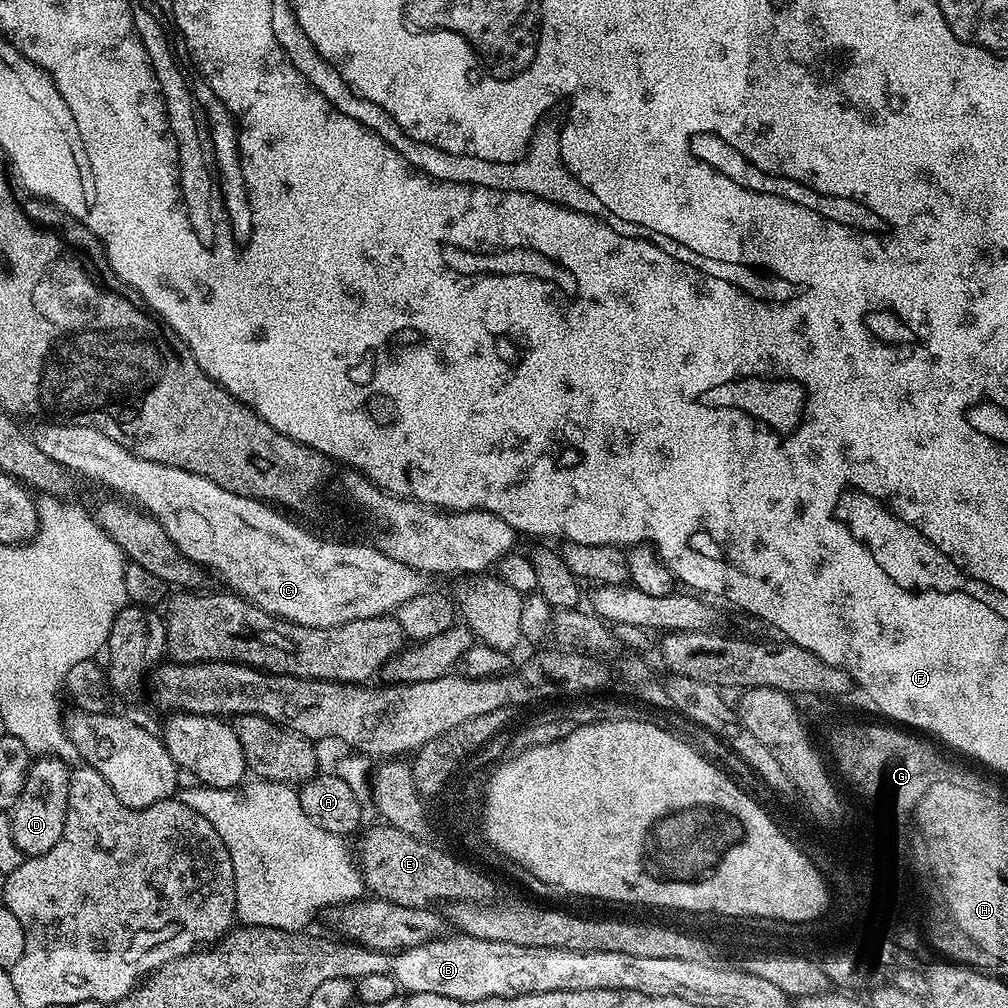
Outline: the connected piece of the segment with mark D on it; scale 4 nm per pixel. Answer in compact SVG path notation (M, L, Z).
M36 758L28 765L22 794L10 810L14 846L26 858L41 856L46 854L46 850L54 850L58 838L62 838L68 809L69 771L69 765L55 758Z

